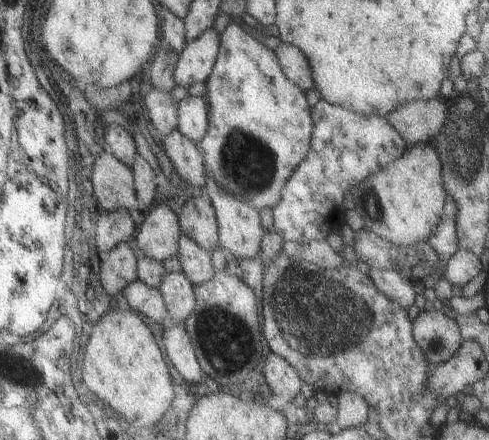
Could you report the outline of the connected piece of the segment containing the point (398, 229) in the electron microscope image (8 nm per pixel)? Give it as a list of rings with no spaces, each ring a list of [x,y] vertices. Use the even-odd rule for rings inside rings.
[[[429,143],[408,145],[401,157],[359,181],[351,197],[364,228],[393,245],[423,243],[437,227],[447,193],[443,189],[441,163]]]

